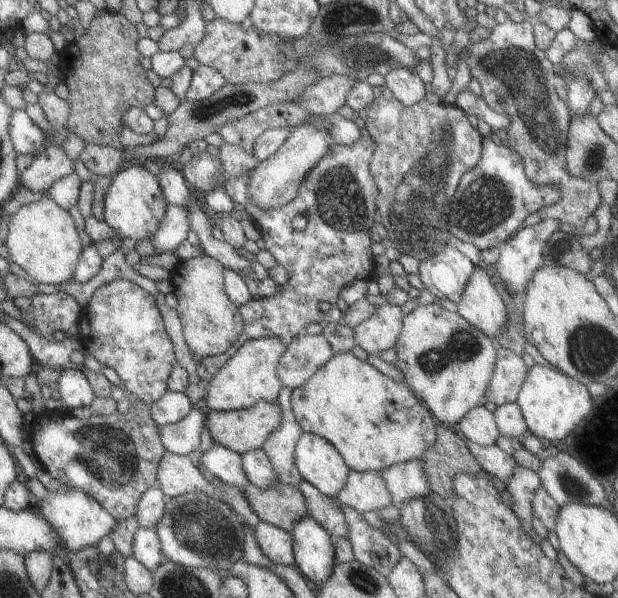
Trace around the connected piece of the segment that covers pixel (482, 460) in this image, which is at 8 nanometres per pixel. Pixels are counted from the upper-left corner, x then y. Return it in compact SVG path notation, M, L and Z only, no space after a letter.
M466 440L465 446L481 470L486 471L489 475L505 482L513 474L514 460L495 445L479 446Z

